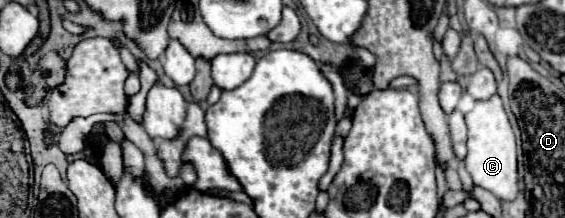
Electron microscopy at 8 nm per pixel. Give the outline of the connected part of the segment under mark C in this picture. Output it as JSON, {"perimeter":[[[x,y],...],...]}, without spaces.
{"perimeter":[[[492,95],[488,101],[476,101],[474,109],[466,113],[466,125],[468,125],[468,155],[464,161],[474,183],[498,195],[498,199],[502,201],[514,201],[520,191],[518,161],[516,161],[518,153],[514,131],[504,111],[502,99],[498,95]]]}

